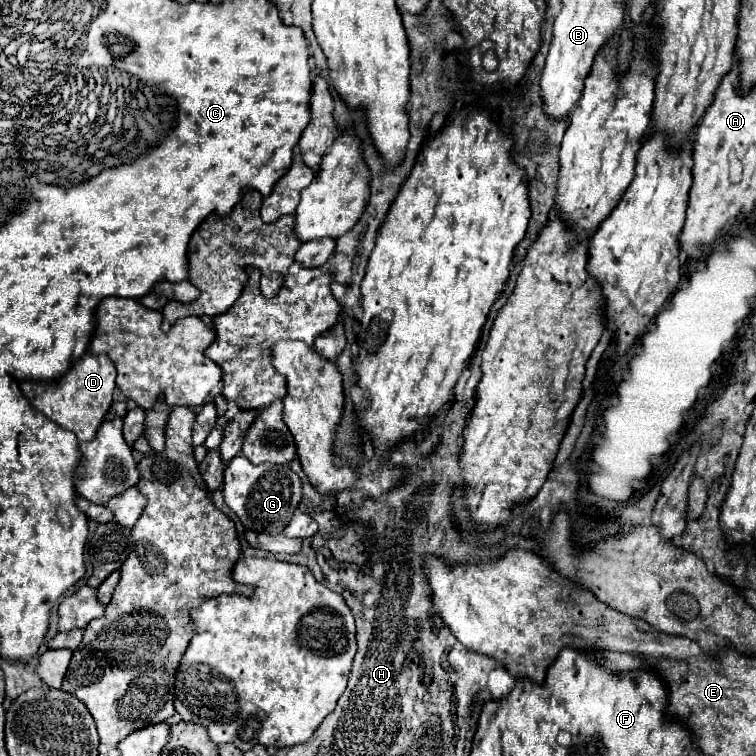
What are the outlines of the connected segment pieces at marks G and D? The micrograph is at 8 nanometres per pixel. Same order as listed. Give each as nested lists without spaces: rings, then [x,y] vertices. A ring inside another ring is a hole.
[[[236,455],[224,469],[222,493],[226,505],[238,515],[246,529],[276,535],[286,529],[302,501],[302,481],[290,467],[272,463],[252,465],[244,455]]]
[[[86,353],[80,361],[72,365],[72,369],[60,377],[54,383],[34,383],[24,381],[20,383],[20,389],[24,397],[30,401],[30,405],[40,411],[46,419],[54,421],[58,427],[72,431],[80,443],[92,441],[112,405],[112,395],[116,389],[116,367],[106,355],[92,355]]]

